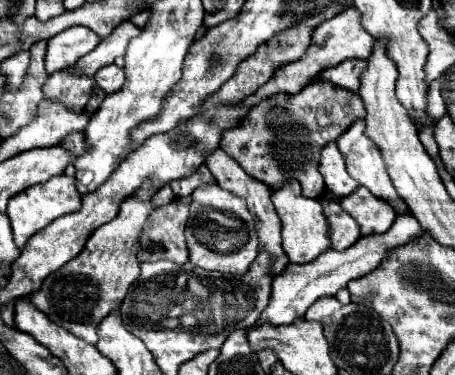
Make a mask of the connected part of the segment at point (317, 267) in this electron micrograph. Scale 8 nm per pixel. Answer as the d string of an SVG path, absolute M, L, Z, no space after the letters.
M400 214L394 220L392 228L384 234L362 236L356 244L352 244L346 250L328 250L328 252L324 252L324 256L318 256L316 260L312 260L312 264L288 264L280 274L274 276L270 302L268 302L266 310L260 314L260 318L254 326L294 324L296 320L304 318L306 310L312 306L314 300L318 300L322 296L334 296L338 290L346 288L346 284L350 280L372 272L388 256L390 250L394 250L398 246L404 246L410 240L420 238L422 234L424 234L424 230L420 228L416 218L412 218L410 214Z

